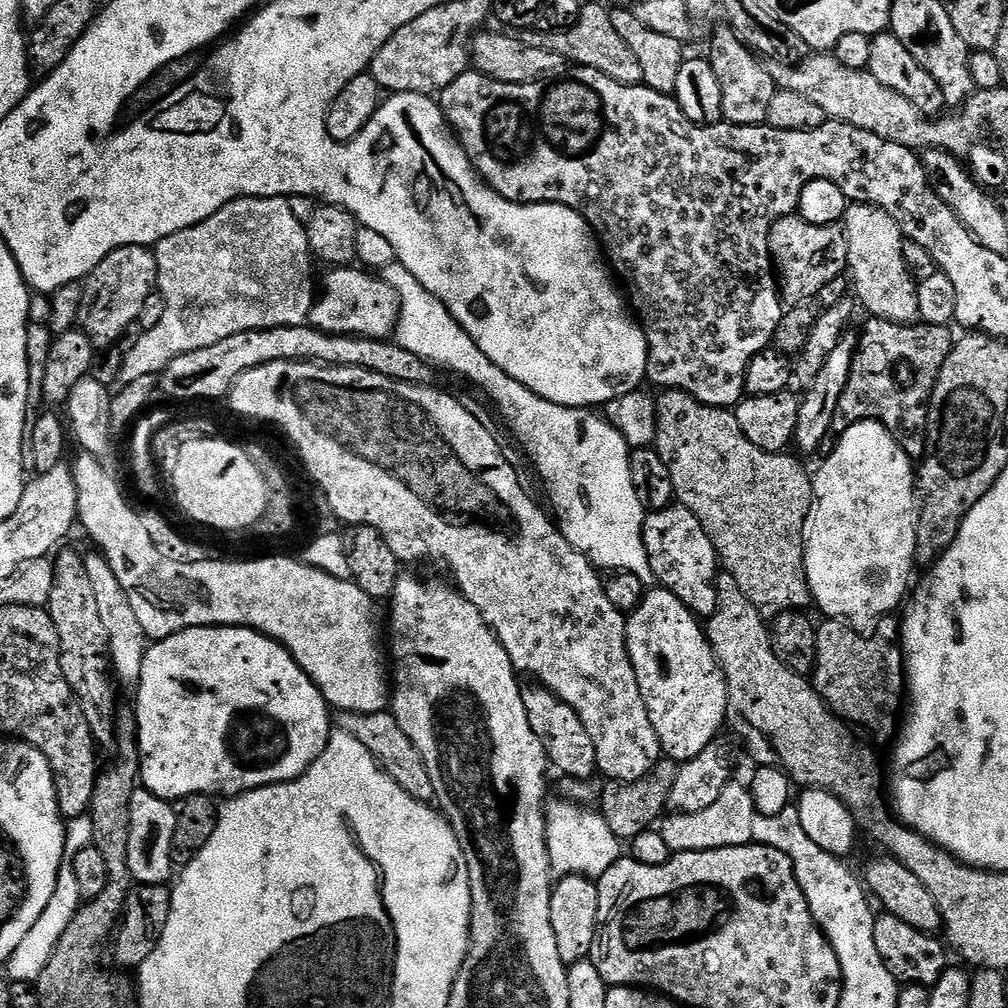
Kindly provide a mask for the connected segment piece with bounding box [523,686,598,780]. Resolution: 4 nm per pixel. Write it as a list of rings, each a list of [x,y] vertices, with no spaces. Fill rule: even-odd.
[[[535,687],[523,689],[526,718],[530,718],[530,726],[534,734],[538,734],[538,742],[542,742],[542,750],[548,755],[549,765],[572,780],[588,780],[592,775],[597,775],[594,742],[586,726],[582,726],[578,714],[548,688]]]

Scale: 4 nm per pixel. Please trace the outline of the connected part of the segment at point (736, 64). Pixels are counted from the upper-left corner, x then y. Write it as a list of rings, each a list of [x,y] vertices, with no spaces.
[[[721,26],[713,34],[712,41],[708,44],[706,59],[711,62],[714,74],[718,74],[718,86],[722,86],[724,120],[729,124],[765,123],[771,99],[778,91],[776,79],[752,49],[741,42],[733,28]]]

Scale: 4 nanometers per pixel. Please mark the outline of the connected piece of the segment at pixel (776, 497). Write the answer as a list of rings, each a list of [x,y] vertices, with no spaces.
[[[664,390],[659,395],[655,397],[656,443],[654,447],[662,458],[662,462],[666,462],[666,466],[670,470],[670,482],[674,482],[674,490],[676,491],[675,499],[684,507],[689,508],[698,518],[698,522],[702,522],[723,571],[731,574],[736,585],[742,590],[742,594],[746,594],[748,601],[755,604],[765,617],[772,618],[782,612],[798,612],[807,609],[812,599],[812,591],[808,588],[807,578],[804,577],[804,523],[812,505],[812,476],[810,472],[807,472],[794,457],[788,456],[789,454],[764,452],[758,446],[754,446],[754,442],[750,442],[750,438],[746,438],[746,434],[742,434],[742,426],[738,426],[735,411],[706,406],[685,392]]]

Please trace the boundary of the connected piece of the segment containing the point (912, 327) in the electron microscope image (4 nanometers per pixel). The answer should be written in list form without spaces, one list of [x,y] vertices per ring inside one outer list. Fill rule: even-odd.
[[[875,318],[865,321],[864,333],[859,333],[849,381],[838,402],[831,431],[839,434],[860,420],[879,420],[897,438],[903,437],[904,428],[919,433],[928,426],[926,405],[938,374],[952,352],[952,328],[923,322],[895,324]]]

